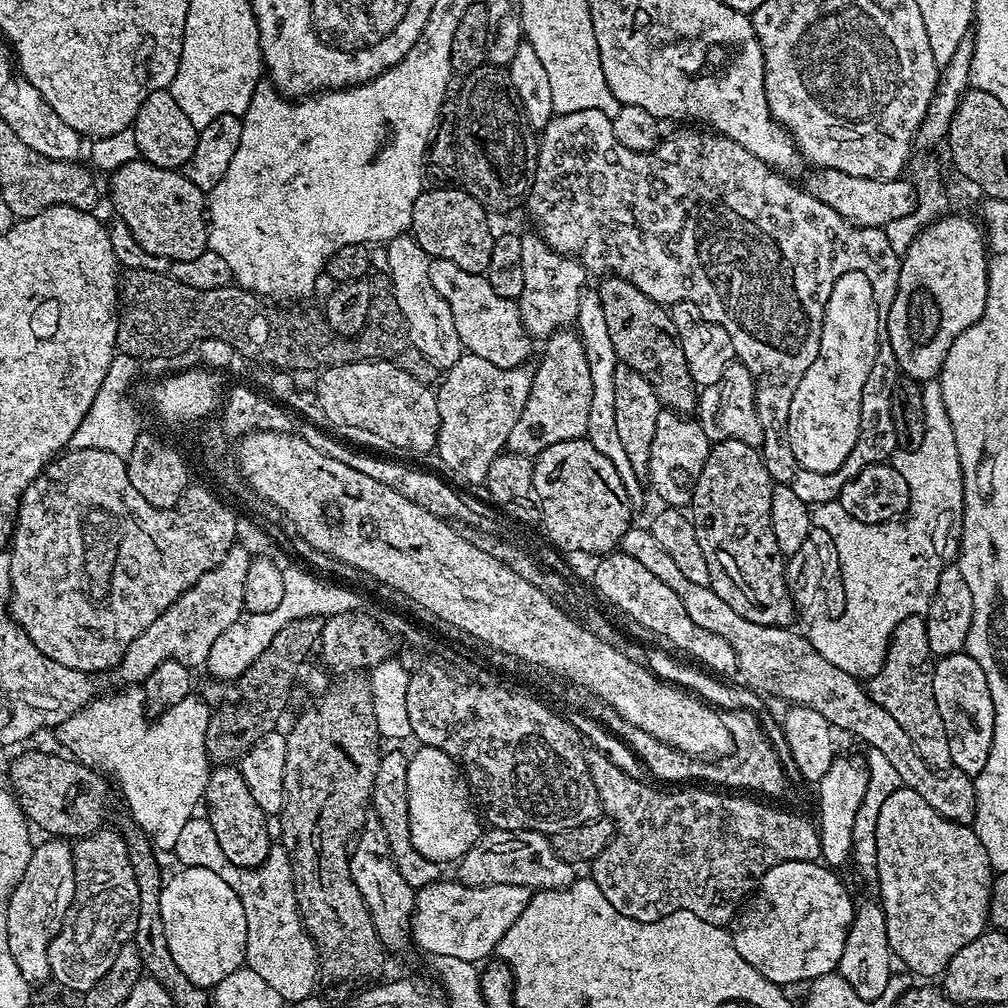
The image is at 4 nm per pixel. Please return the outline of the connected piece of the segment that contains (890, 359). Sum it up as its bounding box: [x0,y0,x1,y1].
[764,346,900,506]

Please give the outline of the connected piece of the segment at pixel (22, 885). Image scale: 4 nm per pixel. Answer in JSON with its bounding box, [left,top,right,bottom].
[6,838,78,986]

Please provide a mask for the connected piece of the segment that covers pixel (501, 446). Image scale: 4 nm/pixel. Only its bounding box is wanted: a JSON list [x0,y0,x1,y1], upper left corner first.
[434,354,533,485]

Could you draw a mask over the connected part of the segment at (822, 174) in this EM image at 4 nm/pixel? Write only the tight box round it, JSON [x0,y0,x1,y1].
[804,168,921,227]

